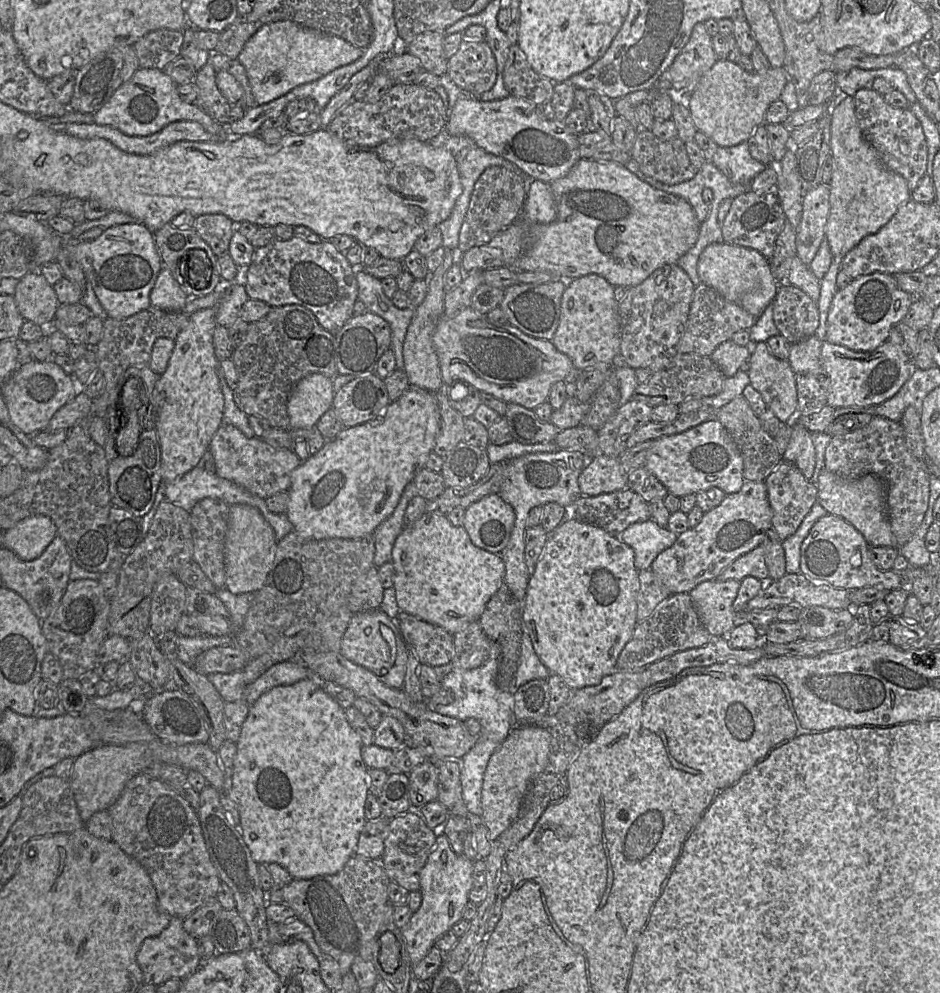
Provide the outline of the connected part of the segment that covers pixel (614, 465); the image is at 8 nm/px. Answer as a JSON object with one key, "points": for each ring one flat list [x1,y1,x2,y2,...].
{"points":[[604,455,588,457,588,463,578,477,583,496,596,496,623,490,628,485,628,474,617,458]]}

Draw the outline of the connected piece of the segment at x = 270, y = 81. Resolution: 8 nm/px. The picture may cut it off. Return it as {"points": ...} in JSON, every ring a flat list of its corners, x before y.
{"points":[[284,20,259,28,246,42,237,59,247,72,256,105,262,105,297,86,316,81,339,67,355,62,363,53,363,49,340,37]]}

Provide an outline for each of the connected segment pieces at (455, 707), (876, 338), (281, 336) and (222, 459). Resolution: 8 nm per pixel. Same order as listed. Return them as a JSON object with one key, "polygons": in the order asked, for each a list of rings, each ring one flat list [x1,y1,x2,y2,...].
{"polygons":[[[491,641,488,659,478,668,464,670,453,668,442,680,442,688,449,689,454,701,448,705,436,705,432,711,461,721,474,718,480,723,480,732,474,746,459,760,462,797,469,813,481,816,481,791,484,772,493,752,501,745,510,730,514,727,513,690,500,689,496,684,499,646]],[[875,272,852,279,833,296,825,340,856,352,872,352,887,341,890,330,904,319,914,299,899,288,894,275]],[[289,304,279,307,271,307,269,313,256,322,252,322,249,324,249,329,246,334,244,340,235,348,234,353,231,358,235,364,235,367,238,372,238,387,233,391,234,401,237,407,243,411,248,416,257,415,264,419,266,419,271,427,282,428,282,429,291,429,290,428,290,419,288,415,287,405,290,394,296,384,305,378,306,376,319,373,328,378,334,379,338,373,336,367,336,338,333,334,325,330,318,322,315,315,306,307,297,305,297,304]],[[224,423,213,436,208,451,213,456,219,477,230,480,263,499,289,491,291,473,301,465,301,460,293,450,273,448,260,437,248,438,235,426]]]}

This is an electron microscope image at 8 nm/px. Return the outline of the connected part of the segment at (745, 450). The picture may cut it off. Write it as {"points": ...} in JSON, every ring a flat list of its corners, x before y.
{"points":[[743,395,736,397,717,411,717,419,725,427,743,459,743,477,749,481,765,481,783,461,774,437,762,428,759,416,755,415]]}

